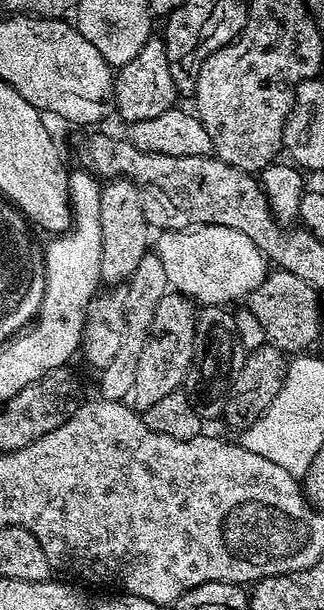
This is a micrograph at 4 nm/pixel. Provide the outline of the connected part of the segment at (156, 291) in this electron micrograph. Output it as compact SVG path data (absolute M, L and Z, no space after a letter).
M155 252L142 256L142 264L138 264L138 268L134 270L131 278L128 279L126 289L123 291L124 315L126 316L128 337L124 338L122 348L118 350L114 360L110 360L110 364L106 364L106 368L99 371L98 374L98 378L100 378L99 397L103 401L123 402L131 395L134 380L138 373L138 359L142 357L142 348L146 348L146 340L152 331L158 300L162 300L162 296L169 293L169 290L170 285L166 271L159 256Z

